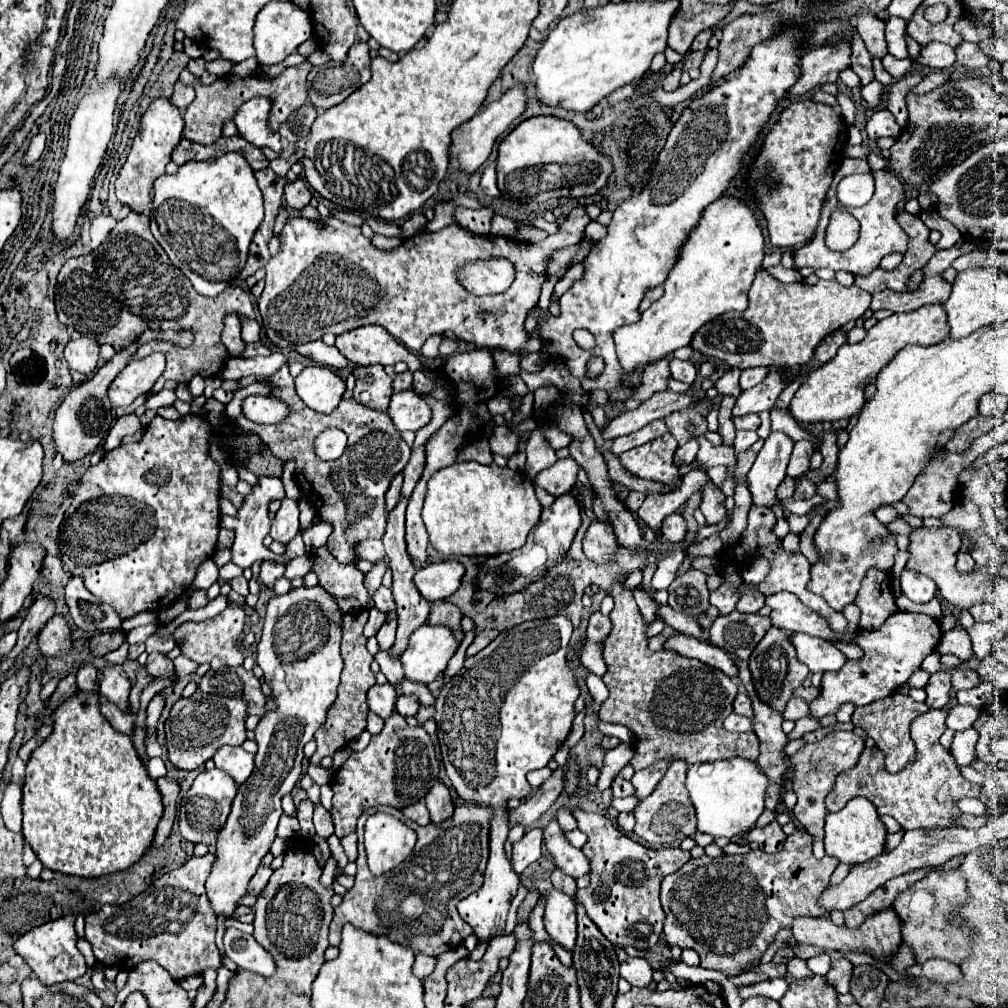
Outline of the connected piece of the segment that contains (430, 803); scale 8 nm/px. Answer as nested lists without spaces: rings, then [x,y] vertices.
[[[442,782],[434,784],[434,788],[426,794],[426,808],[428,808],[430,820],[434,824],[440,824],[440,822],[452,818],[454,804],[452,804],[452,796],[450,796],[450,790],[446,788],[446,784],[442,784]]]

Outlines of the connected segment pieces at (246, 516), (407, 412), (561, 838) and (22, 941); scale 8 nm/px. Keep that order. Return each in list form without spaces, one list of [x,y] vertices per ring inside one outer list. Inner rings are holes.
[[[260,478],[258,486],[250,496],[244,498],[244,506],[238,510],[238,516],[222,516],[222,526],[232,528],[236,532],[236,540],[232,544],[232,562],[240,568],[250,568],[256,560],[274,560],[286,565],[290,560],[306,554],[305,545],[300,530],[295,538],[289,542],[286,551],[282,555],[275,555],[268,548],[264,548],[262,540],[270,532],[270,518],[268,518],[268,502],[270,500],[282,500],[284,498],[284,486],[280,478]]]
[[[402,390],[392,394],[392,400],[386,412],[392,418],[396,430],[400,432],[402,430],[416,432],[418,428],[426,426],[432,416],[424,398],[418,396],[414,390]]]
[[[552,820],[546,828],[544,828],[544,842],[546,842],[546,848],[554,860],[554,866],[558,870],[562,870],[564,874],[572,876],[572,878],[578,878],[586,872],[590,872],[590,862],[588,858],[584,856],[582,850],[574,848],[564,830],[558,826],[556,820]]]
[[[70,914],[32,928],[30,932],[26,932],[24,936],[20,936],[14,942],[14,950],[16,950],[16,954],[20,954],[24,958],[24,962],[34,970],[38,980],[44,982],[44,984],[76,980],[76,978],[84,976],[84,972],[86,972],[84,956],[76,948],[74,916],[70,916]]]

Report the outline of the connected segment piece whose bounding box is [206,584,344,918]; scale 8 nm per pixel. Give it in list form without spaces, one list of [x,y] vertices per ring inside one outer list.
[[[320,584],[290,590],[268,602],[256,662],[264,670],[264,680],[272,690],[270,700],[276,708],[268,710],[254,730],[258,742],[254,772],[238,790],[232,812],[216,842],[216,866],[206,882],[208,898],[216,914],[230,918],[236,902],[246,894],[250,878],[256,874],[260,860],[268,854],[276,838],[278,820],[282,816],[280,800],[294,790],[302,776],[302,748],[324,724],[336,700],[344,668],[340,656],[342,618],[344,612],[336,604],[336,598]]]

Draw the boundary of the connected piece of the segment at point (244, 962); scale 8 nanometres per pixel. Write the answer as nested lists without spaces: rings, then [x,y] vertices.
[[[226,928],[224,952],[242,970],[250,970],[250,972],[256,972],[266,978],[276,974],[276,960],[272,958],[272,954],[266,948],[262,948],[256,942],[256,938],[252,934],[244,934],[236,928]]]

